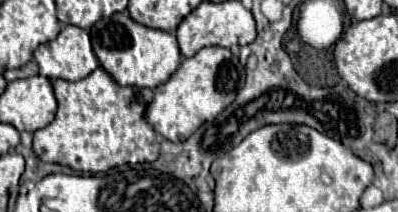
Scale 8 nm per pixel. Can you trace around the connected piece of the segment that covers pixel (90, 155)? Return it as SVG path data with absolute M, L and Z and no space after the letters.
M102 67L72 83L54 81L58 99L56 119L34 133L34 153L40 161L60 163L82 173L104 173L118 165L156 161L160 143L144 113L152 101L152 89L122 87Z

